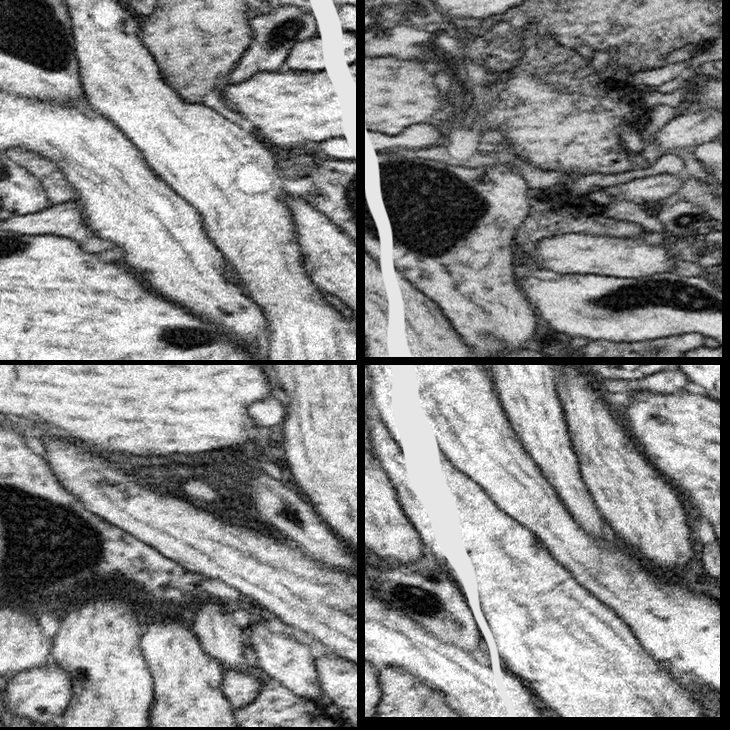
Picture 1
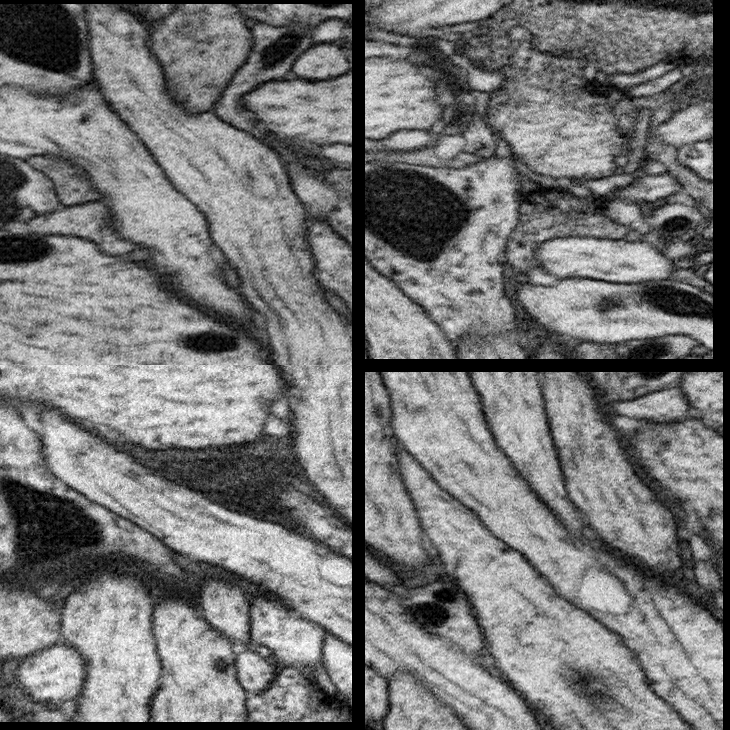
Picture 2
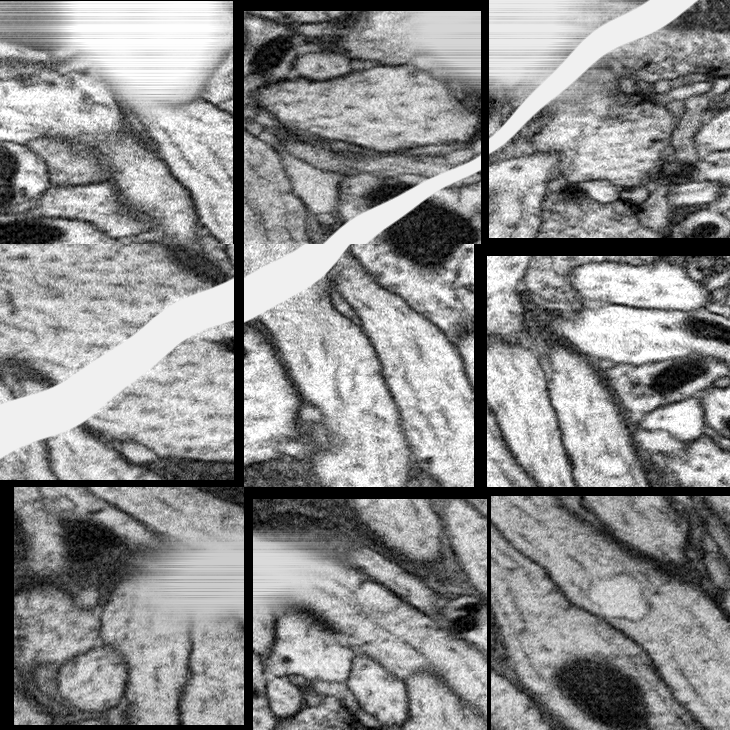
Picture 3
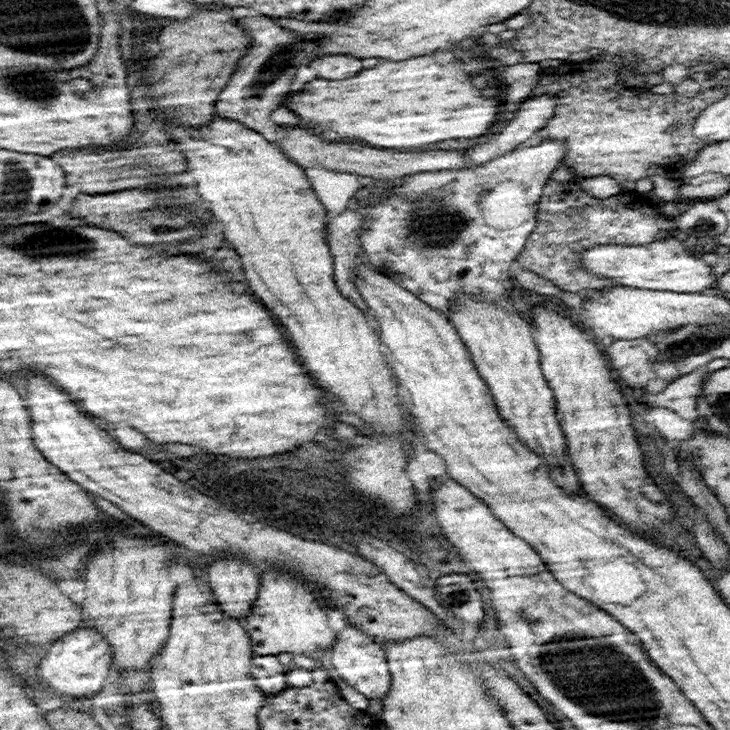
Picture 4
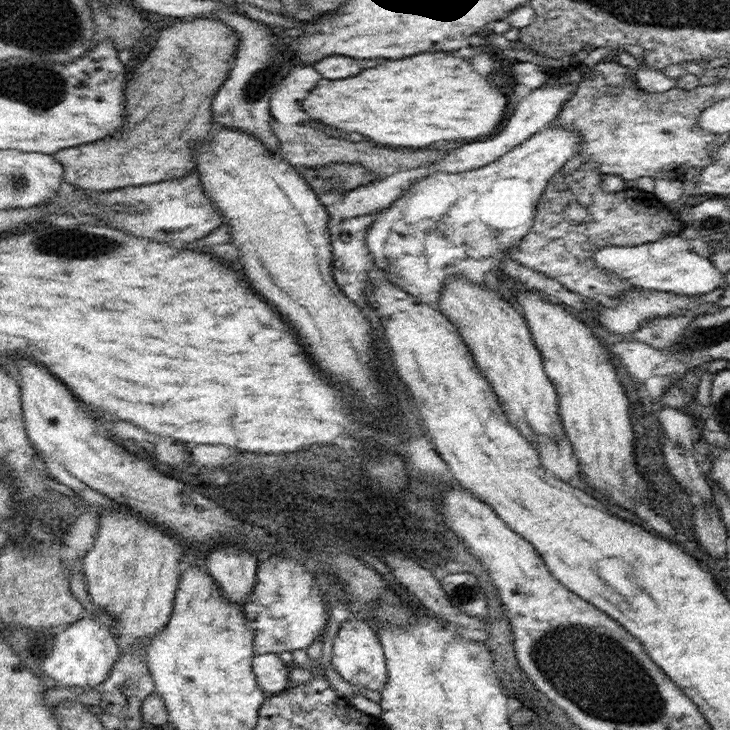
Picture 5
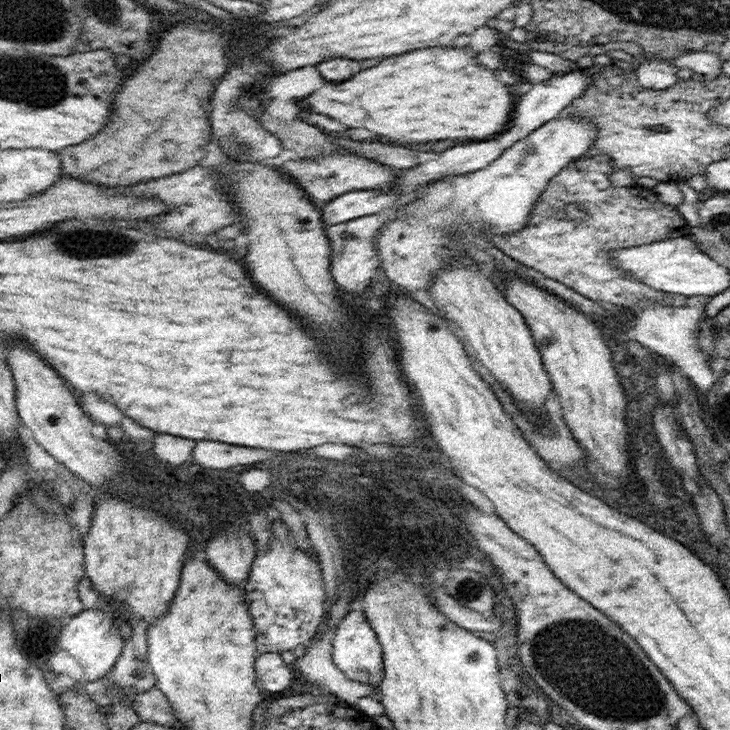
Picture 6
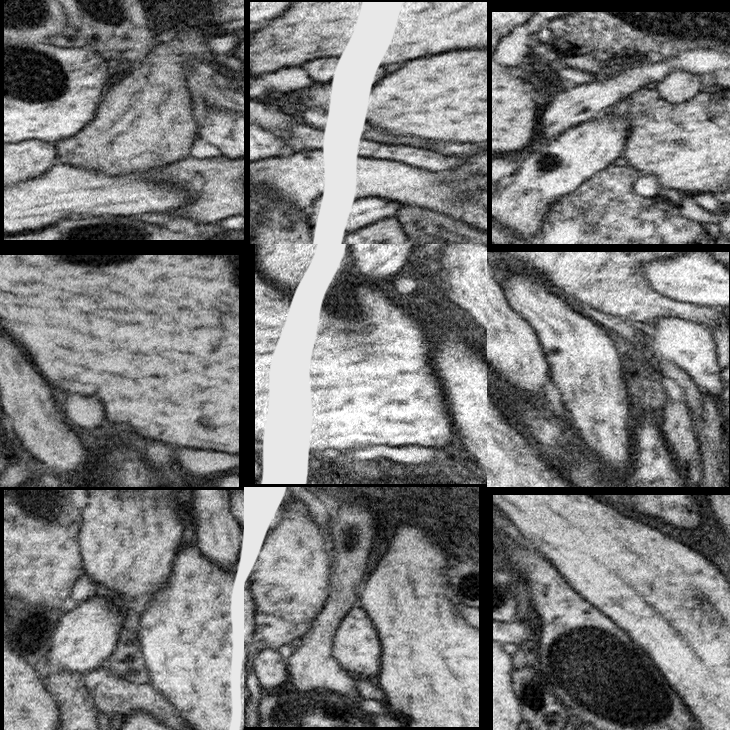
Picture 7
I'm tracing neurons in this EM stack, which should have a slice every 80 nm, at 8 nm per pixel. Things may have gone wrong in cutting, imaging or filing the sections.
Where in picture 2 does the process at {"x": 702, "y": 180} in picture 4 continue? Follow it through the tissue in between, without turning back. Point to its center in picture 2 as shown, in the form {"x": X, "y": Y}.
{"x": 649, "y": 188}

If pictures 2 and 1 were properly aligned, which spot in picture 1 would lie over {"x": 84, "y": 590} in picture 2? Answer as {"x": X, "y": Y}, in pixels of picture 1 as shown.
{"x": 78, "y": 597}

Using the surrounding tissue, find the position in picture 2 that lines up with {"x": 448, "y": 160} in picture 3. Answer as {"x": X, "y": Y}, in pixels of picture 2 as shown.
{"x": 441, "y": 148}

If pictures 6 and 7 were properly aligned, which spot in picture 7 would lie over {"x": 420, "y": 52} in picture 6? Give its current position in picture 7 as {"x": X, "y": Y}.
{"x": 443, "y": 57}

